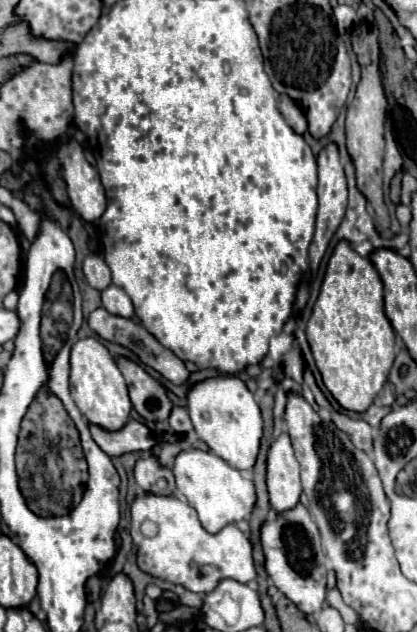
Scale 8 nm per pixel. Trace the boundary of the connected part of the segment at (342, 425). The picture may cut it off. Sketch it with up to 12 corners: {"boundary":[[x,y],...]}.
{"boundary":[[332,411],[332,421],[356,449],[372,451],[372,427],[366,421]]}

